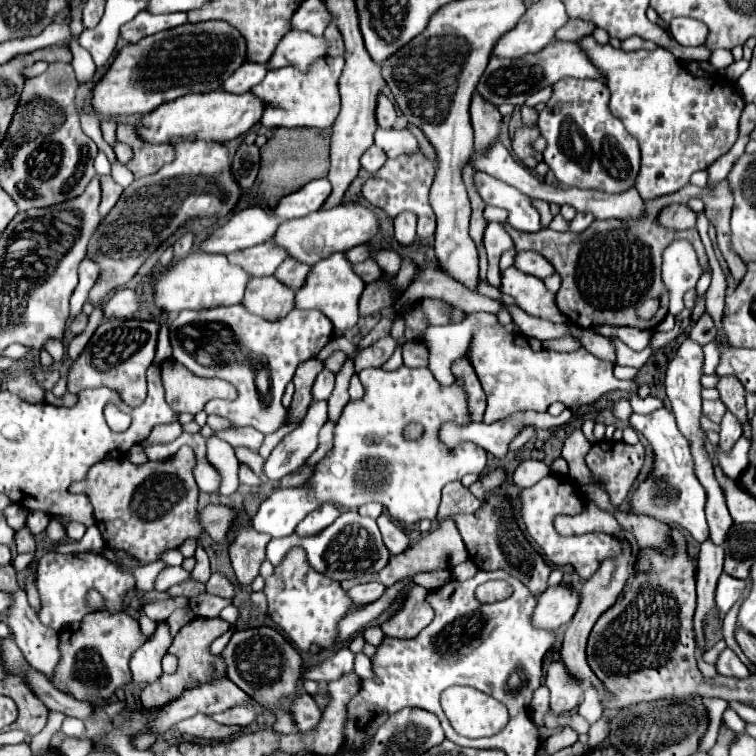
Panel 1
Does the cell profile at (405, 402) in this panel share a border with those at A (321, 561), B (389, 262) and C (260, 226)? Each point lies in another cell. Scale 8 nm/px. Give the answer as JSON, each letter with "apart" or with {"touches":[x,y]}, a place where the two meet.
{"A":{"touches":[282,536]},"B":"apart","C":"apart"}

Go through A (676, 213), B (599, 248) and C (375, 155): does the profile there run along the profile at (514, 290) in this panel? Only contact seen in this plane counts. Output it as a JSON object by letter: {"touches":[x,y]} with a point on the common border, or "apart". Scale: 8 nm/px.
{"A":"apart","B":{"touches":[558,308]},"C":"apart"}

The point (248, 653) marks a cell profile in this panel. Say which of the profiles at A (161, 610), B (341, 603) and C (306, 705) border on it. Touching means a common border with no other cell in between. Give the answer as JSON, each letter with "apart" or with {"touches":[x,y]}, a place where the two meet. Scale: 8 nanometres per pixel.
{"A":"apart","B":{"touches":[288,639]},"C":{"touches":[294,718]}}

